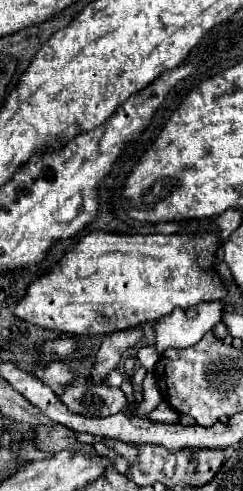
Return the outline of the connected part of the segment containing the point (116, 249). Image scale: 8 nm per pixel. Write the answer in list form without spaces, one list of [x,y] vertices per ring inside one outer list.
[[[94,231],[82,237],[78,245],[66,251],[62,261],[50,275],[40,277],[28,287],[26,297],[16,307],[16,315],[24,321],[40,325],[44,329],[76,333],[76,335],[106,335],[122,329],[136,327],[140,323],[156,321],[174,307],[188,309],[200,301],[218,301],[226,295],[226,287],[210,271],[218,239],[210,233],[202,237],[180,235],[138,235],[138,233],[104,233]]]

